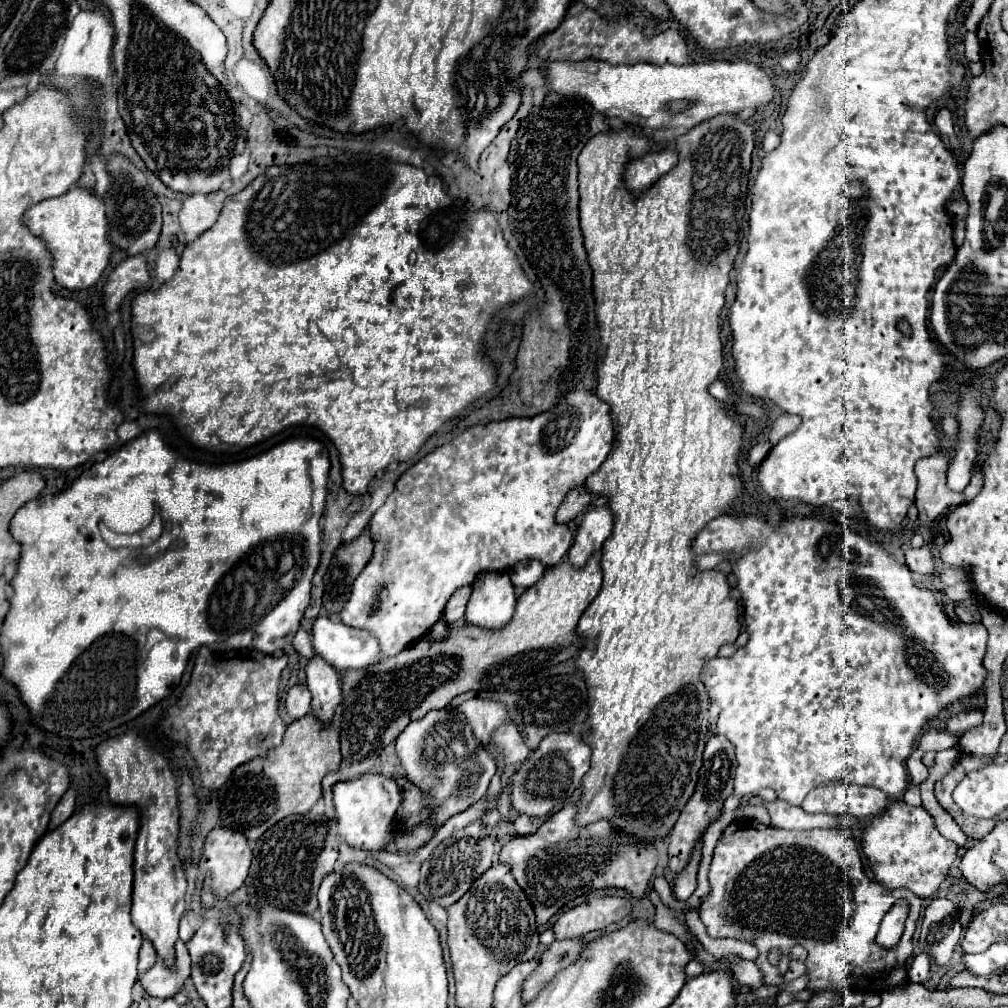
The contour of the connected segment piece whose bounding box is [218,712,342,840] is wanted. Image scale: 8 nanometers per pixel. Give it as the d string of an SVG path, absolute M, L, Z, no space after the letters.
M312 712L294 720L288 724L284 742L278 748L238 766L218 790L222 826L240 830L248 840L256 840L278 820L290 814L310 812L322 798L322 778L328 772L338 772L340 762L340 726L334 722L322 726Z

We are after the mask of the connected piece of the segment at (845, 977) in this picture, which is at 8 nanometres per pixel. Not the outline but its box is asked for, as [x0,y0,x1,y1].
[700,818,922,990]

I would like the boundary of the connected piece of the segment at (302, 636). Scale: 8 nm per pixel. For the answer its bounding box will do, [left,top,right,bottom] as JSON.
[294,628,312,658]

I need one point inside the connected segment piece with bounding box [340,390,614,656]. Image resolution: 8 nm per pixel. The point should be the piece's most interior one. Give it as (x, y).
(487, 500)

